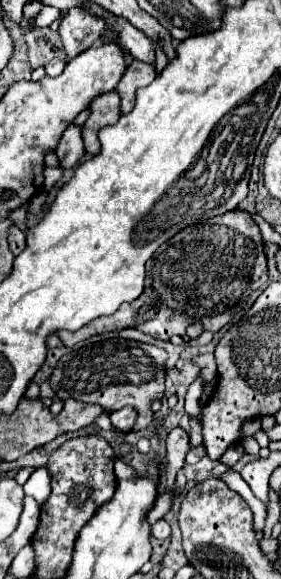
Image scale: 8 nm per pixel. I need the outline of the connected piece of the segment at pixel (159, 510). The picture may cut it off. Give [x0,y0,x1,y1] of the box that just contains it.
[148,491,174,525]

